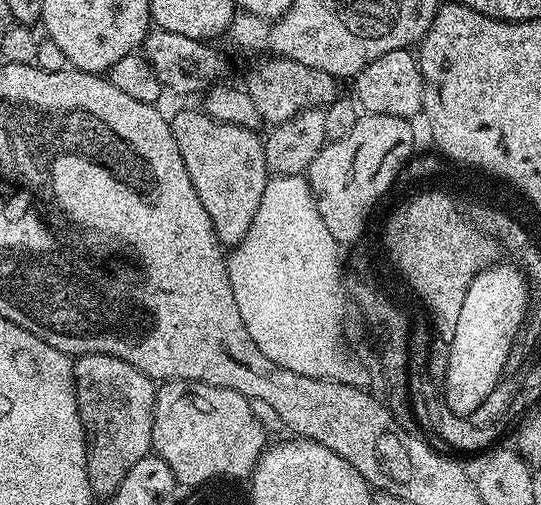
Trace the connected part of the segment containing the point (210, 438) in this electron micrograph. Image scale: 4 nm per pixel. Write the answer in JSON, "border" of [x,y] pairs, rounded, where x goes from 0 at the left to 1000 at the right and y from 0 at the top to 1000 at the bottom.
{"border":[[[307,752],[290,768],[290,794],[283,806],[283,883],[281,893],[294,907],[301,907],[301,915],[309,915],[309,923],[316,923],[316,939],[323,939],[329,960],[342,958],[379,958],[384,950],[394,950],[399,943],[407,947],[433,947],[438,941],[458,945],[468,933],[468,925],[475,921],[475,911],[482,905],[484,895],[492,893],[494,869],[490,871],[490,848],[475,834],[475,824],[468,818],[470,802],[449,780],[442,780],[434,772],[420,772],[405,764],[383,764],[368,756],[353,756],[351,752]]]}

